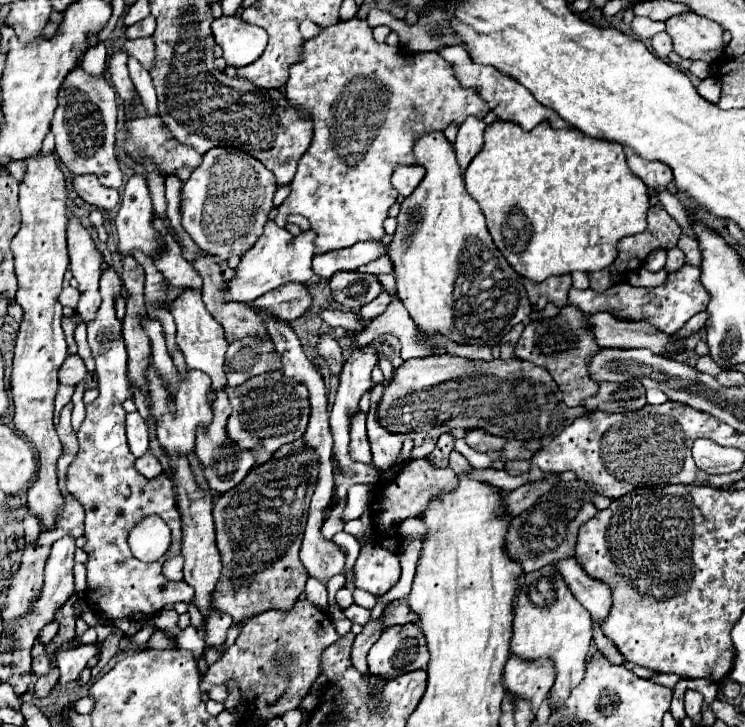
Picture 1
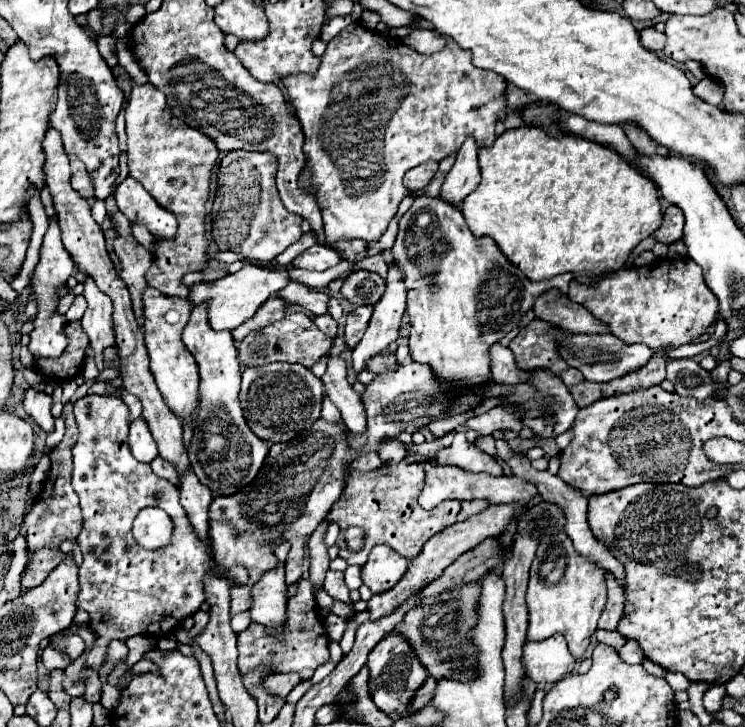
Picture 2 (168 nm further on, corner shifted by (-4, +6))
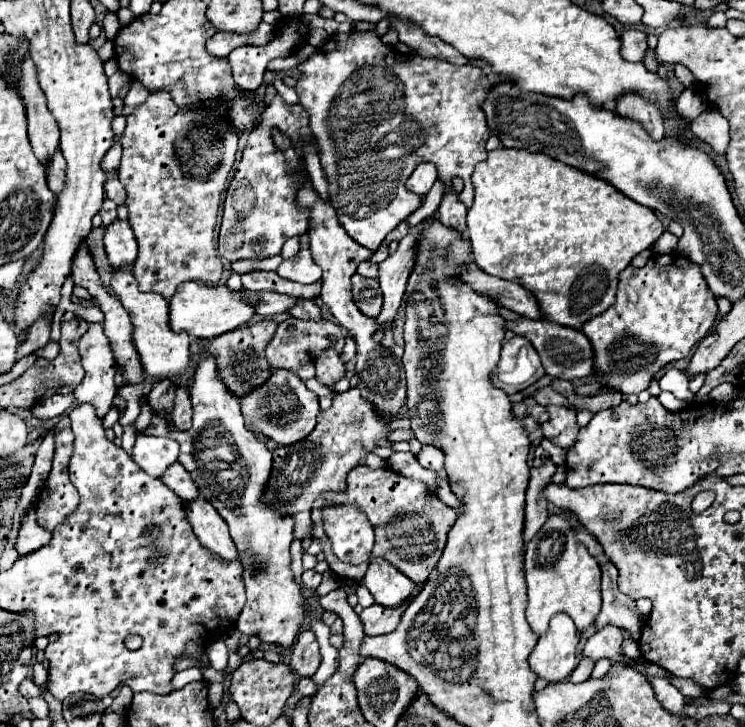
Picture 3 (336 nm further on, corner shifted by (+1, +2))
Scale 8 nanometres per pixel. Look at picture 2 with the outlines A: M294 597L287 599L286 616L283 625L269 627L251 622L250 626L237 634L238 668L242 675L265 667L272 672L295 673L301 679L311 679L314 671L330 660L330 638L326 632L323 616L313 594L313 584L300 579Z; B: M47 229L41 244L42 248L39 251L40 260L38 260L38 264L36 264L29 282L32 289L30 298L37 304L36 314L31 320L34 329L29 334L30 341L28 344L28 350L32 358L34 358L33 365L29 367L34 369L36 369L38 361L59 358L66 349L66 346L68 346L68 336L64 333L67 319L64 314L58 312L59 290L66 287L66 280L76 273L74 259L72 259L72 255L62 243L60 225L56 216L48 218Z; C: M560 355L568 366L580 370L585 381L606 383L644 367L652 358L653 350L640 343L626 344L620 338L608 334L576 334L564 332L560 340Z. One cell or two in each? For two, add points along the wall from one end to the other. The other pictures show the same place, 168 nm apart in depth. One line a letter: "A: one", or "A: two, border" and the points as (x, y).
A: one
B: one
C: one

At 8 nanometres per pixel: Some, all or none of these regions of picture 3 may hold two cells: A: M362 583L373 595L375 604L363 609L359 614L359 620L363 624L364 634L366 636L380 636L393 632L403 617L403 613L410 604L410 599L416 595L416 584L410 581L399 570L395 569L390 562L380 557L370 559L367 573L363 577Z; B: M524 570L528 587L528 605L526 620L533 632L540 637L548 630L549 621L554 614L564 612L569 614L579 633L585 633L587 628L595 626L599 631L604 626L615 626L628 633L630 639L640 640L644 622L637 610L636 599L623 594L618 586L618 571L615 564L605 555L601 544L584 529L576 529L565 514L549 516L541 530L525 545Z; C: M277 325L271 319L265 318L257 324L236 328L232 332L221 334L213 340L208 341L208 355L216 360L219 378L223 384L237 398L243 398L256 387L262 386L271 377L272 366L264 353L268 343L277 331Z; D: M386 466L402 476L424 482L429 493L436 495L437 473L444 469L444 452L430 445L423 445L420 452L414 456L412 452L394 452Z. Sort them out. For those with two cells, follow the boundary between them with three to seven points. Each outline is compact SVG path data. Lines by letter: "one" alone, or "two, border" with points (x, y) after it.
A: two, border (408, 601), (394, 607), (375, 603)
B: two, border (576, 529), (576, 538), (596, 560), (601, 573), (601, 607), (594, 618), (594, 624)
C: one
D: two, border (416, 456), (416, 459), (424, 467), (436, 473)

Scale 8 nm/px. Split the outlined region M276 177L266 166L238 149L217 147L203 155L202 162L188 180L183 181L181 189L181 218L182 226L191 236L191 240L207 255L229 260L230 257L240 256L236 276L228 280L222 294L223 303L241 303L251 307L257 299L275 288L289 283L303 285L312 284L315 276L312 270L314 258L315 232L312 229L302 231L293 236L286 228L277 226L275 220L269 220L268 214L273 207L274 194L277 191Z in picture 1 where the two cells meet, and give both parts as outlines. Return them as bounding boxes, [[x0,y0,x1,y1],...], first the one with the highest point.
[[182,147,276,260],[222,219,316,307]]

